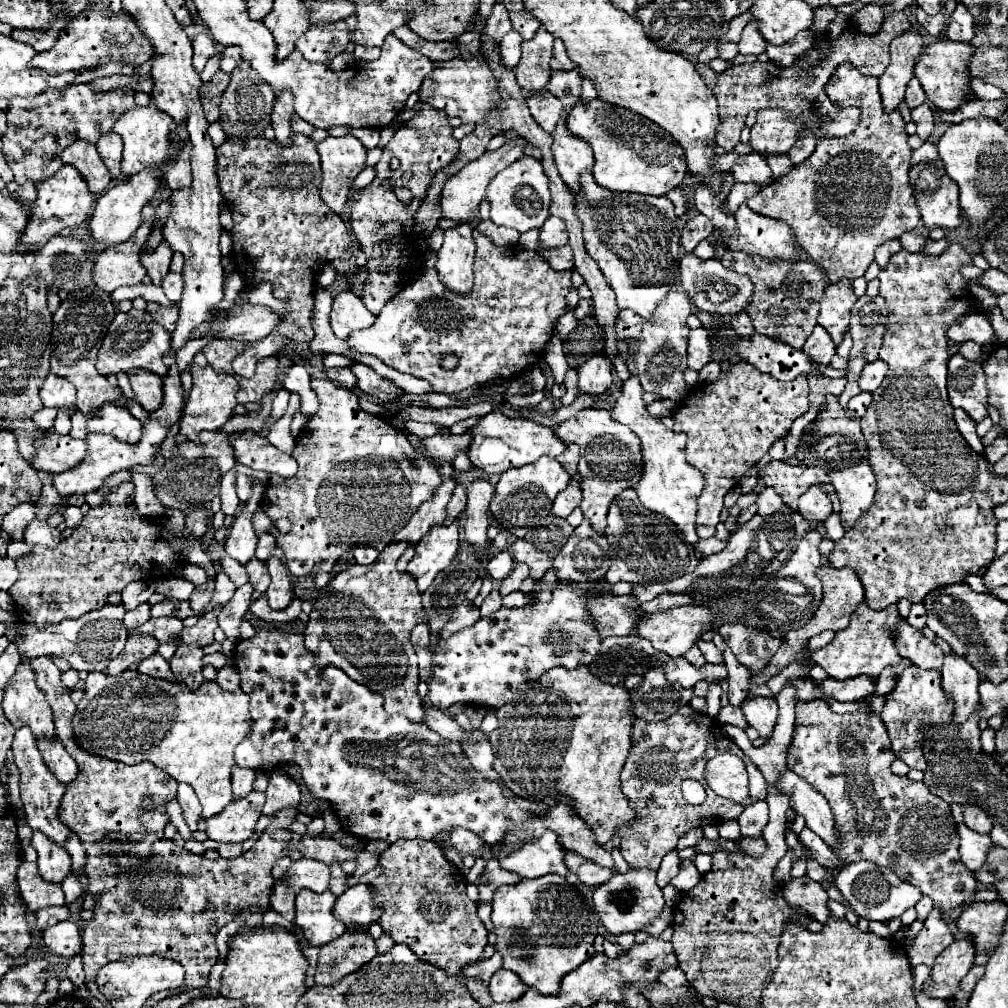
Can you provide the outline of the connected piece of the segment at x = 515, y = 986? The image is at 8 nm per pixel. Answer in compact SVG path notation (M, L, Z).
M507 970L495 972L489 984L489 994L495 1002L515 1002L525 992L527 992L527 986L523 986L523 982L519 982L519 978L515 978L515 974Z

